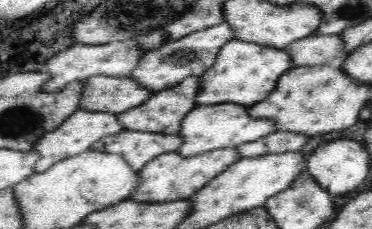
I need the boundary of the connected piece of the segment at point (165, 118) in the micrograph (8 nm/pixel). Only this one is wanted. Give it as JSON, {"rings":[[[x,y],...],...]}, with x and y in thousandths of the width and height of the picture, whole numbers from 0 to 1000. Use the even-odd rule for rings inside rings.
{"rings":[[[508,332],[478,367],[435,384],[433,397],[409,397],[403,428],[368,467],[312,498],[317,533],[336,568],[406,576],[409,585],[478,590],[481,541],[519,472],[530,467],[524,419],[532,402],[535,336]]]}

